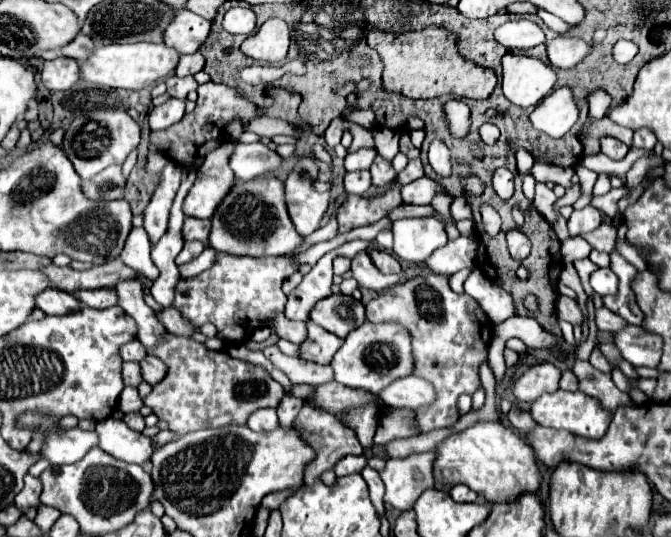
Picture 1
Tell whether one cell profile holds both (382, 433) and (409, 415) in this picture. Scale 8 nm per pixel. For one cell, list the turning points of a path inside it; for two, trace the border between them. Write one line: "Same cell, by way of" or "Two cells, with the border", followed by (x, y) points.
Same cell, by way of (397, 424)

